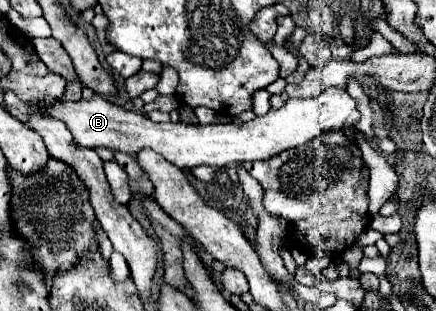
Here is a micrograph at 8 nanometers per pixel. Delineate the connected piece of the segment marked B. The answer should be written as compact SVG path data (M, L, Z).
M328 88L314 98L288 100L282 108L270 110L266 116L256 116L252 122L244 122L240 126L236 124L186 126L182 122L154 124L142 112L124 110L122 106L110 104L102 96L92 96L90 100L80 100L80 102L58 102L56 100L56 102L50 102L50 106L46 108L46 114L62 120L72 132L76 144L80 146L86 146L86 148L106 146L110 150L120 150L126 154L132 154L142 148L152 148L158 154L162 154L168 162L184 170L198 166L198 164L208 164L218 170L218 168L224 168L236 162L266 160L292 146L302 146L304 142L310 142L322 132L354 126L362 118L358 110L358 102L348 94L346 88Z

